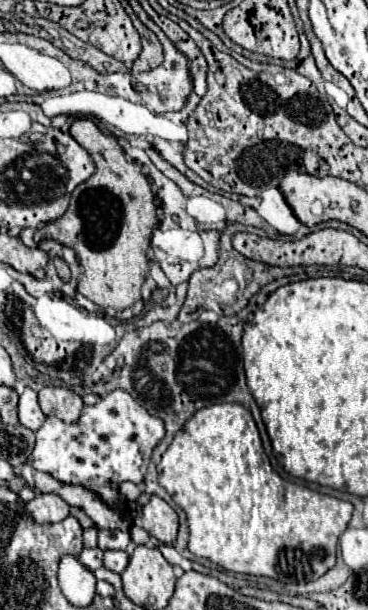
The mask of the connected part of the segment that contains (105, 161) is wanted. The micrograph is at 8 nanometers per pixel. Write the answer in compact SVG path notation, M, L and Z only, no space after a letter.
M77 118L69 134L91 154L95 172L75 188L67 212L59 220L47 224L47 232L53 240L75 250L83 268L77 292L103 308L123 310L141 298L139 290L149 272L149 258L145 252L151 232L157 226L153 192L147 178L141 174L141 166L137 162L127 162L117 138L103 134L95 122Z

